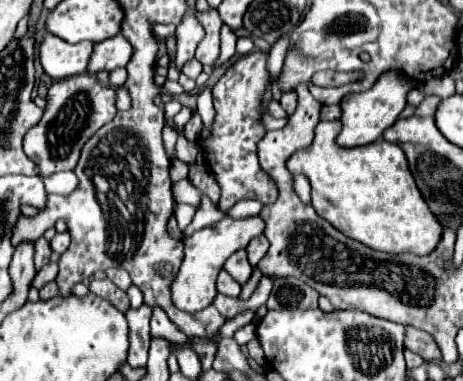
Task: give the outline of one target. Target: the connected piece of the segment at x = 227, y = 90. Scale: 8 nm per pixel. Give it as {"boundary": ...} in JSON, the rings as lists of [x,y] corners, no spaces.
{"boundary":[[[260,50],[240,56],[212,88],[216,116],[210,126],[210,136],[202,140],[202,146],[208,152],[208,164],[220,186],[218,208],[224,212],[246,198],[256,198],[264,204],[272,204],[278,198],[278,188],[260,168],[256,156],[256,144],[266,134],[262,124],[262,96],[266,92],[266,86],[270,84],[266,62],[268,56]]]}

